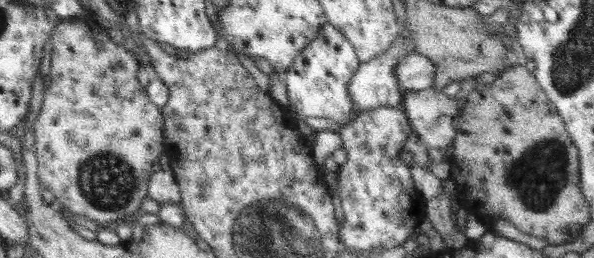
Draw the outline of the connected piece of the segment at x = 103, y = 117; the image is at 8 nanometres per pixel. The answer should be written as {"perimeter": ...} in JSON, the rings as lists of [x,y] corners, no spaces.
{"perimeter":[[[62,20],[53,30],[51,37],[51,65],[50,65],[50,81],[49,86],[45,88],[43,104],[41,105],[40,115],[35,121],[35,154],[37,154],[38,171],[37,176],[41,180],[41,184],[45,185],[49,197],[53,201],[67,208],[67,210],[85,216],[89,220],[98,222],[101,228],[107,227],[109,222],[115,220],[131,219],[131,214],[135,214],[143,202],[143,198],[147,196],[147,180],[149,176],[153,176],[153,162],[159,160],[161,152],[163,152],[164,134],[163,119],[161,116],[161,108],[153,104],[150,100],[145,88],[139,84],[139,66],[135,62],[133,56],[129,56],[127,50],[123,50],[121,46],[113,44],[109,40],[109,36],[102,28],[99,28],[95,22],[91,20],[83,20],[83,22],[70,22]]]}

